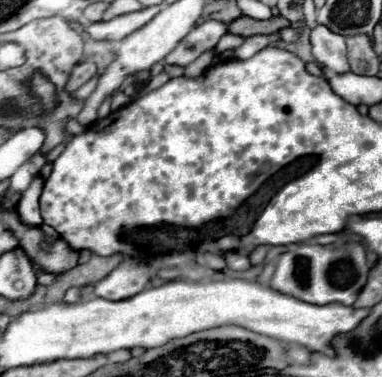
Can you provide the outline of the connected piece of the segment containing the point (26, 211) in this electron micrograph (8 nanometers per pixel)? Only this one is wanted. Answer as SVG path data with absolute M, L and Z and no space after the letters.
M37 176L31 186L23 192L19 204L17 204L17 214L19 214L19 220L25 224L25 226L41 226L43 220L41 220L41 214L39 214L39 196L41 196L41 190L43 190L43 180Z

